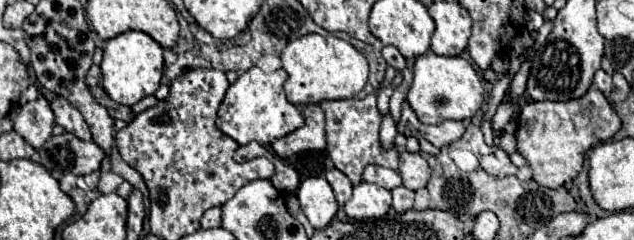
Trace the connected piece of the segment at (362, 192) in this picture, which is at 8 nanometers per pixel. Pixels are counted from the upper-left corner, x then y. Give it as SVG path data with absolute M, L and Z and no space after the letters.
M360 183L354 187L352 199L344 205L350 219L378 219L388 213L392 195L388 189L374 183Z

